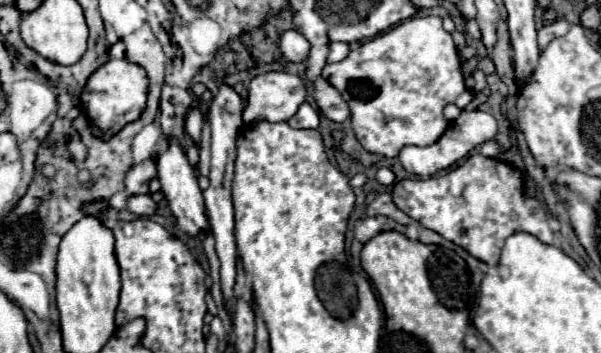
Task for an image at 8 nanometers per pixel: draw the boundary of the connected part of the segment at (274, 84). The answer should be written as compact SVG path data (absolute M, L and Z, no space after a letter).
M267 71L257 75L249 85L245 125L259 119L287 121L305 101L305 85L297 75L287 71Z

